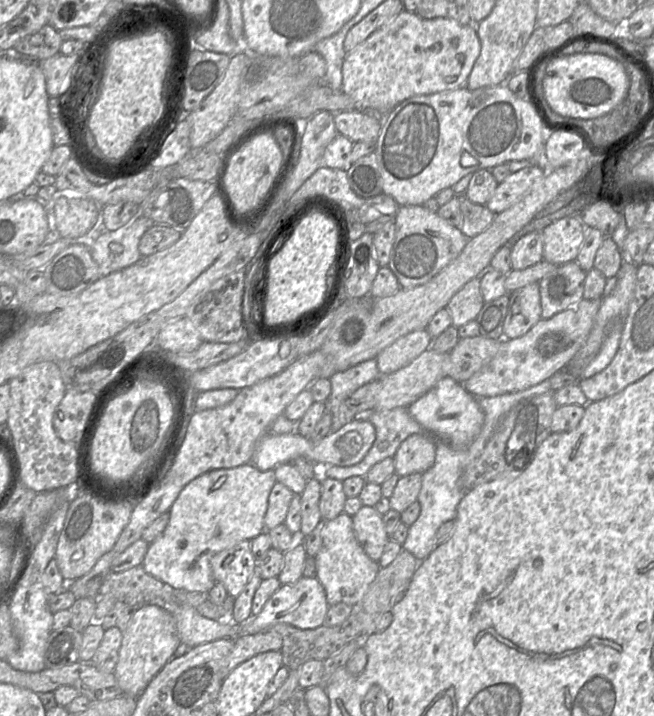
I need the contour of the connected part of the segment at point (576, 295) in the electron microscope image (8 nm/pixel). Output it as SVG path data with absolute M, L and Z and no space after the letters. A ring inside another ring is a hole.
M576 261L559 265L539 284L542 319L549 319L583 299L586 272Z

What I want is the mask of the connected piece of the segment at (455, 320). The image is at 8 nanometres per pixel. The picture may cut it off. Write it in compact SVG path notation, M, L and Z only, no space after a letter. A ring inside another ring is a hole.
M473 278L450 299L446 306L452 318L452 326L460 327L475 320L484 303L480 278Z

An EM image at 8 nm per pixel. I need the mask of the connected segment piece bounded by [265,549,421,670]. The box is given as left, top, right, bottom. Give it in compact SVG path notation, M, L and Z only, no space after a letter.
M402 549L396 559L386 567L380 568L364 597L354 604L346 621L334 627L320 626L315 629L300 629L289 624L275 624L265 631L274 631L282 637L283 666L289 670L298 670L309 660L324 661L342 650L353 641L362 641L376 631L383 614L392 611L398 603L400 593L407 590L420 562L412 553Z

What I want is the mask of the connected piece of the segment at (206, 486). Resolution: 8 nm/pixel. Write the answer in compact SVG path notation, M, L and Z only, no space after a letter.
M252 463L214 469L196 477L183 488L173 503L167 527L149 544L141 566L148 574L175 589L212 589L215 581L211 558L266 531L264 518L270 492L276 483L274 470L261 471Z

